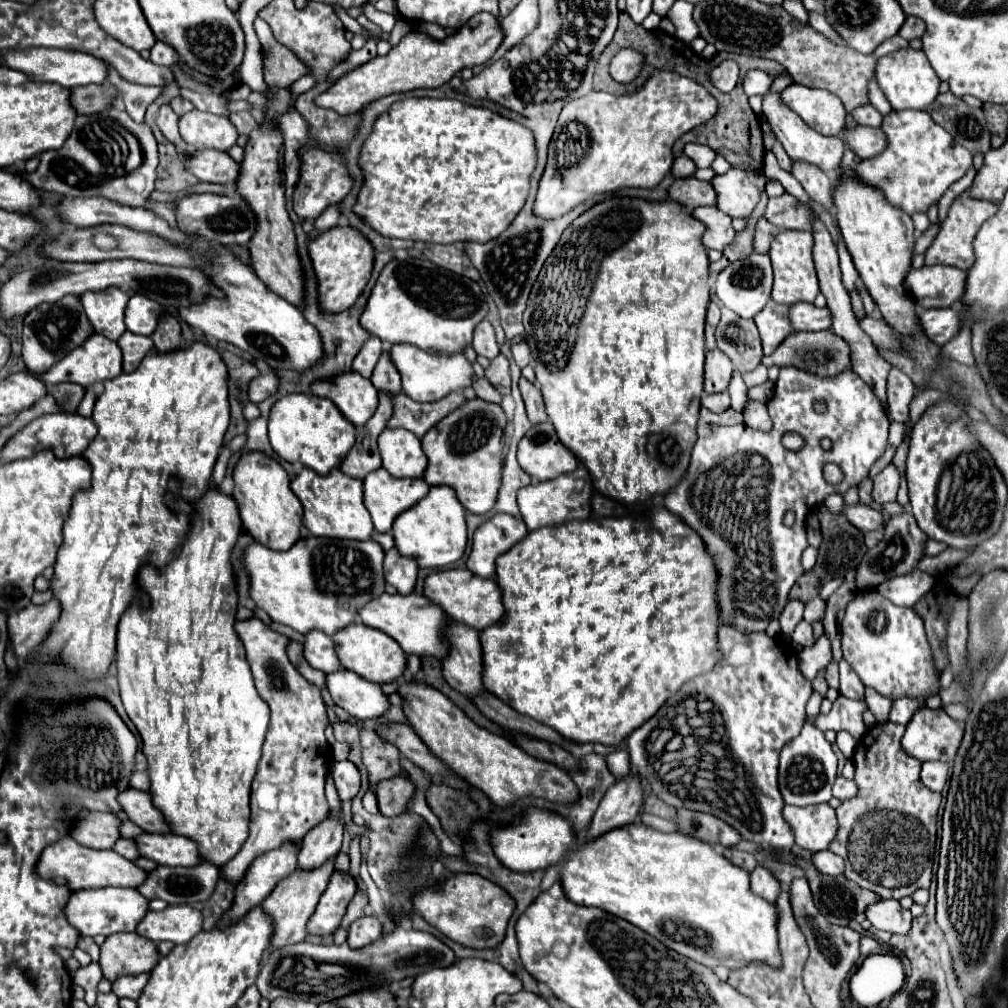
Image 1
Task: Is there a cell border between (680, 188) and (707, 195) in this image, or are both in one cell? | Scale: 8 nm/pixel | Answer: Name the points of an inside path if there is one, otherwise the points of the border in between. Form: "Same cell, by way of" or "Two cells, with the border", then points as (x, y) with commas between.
Same cell, by way of (708, 197)

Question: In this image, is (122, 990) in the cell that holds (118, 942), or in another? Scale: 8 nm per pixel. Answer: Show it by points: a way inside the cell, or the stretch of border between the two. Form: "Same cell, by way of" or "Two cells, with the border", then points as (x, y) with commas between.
Two cells, with the border (112, 982), (114, 982), (122, 976), (135, 976), (138, 974), (150, 972)

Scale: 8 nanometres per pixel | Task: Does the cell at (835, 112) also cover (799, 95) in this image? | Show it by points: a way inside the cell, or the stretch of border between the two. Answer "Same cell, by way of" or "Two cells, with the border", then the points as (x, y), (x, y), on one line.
Same cell, by way of (819, 96)

